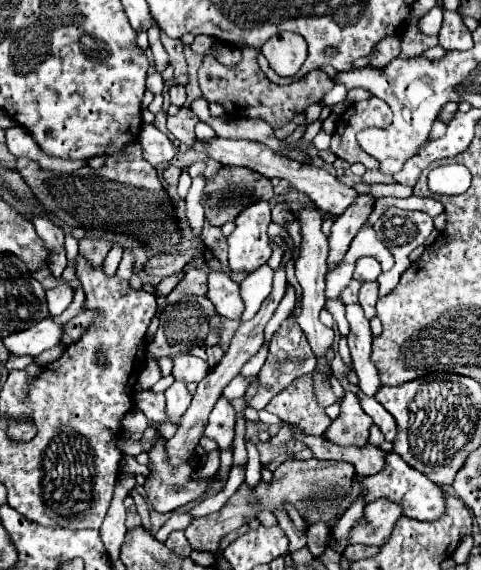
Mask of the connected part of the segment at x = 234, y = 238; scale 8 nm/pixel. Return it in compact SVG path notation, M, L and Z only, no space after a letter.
M259 199L247 205L235 219L235 231L227 237L229 269L255 271L271 257L267 227L271 223L269 201Z

